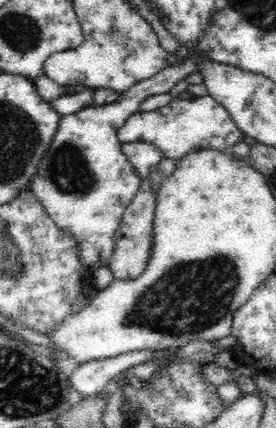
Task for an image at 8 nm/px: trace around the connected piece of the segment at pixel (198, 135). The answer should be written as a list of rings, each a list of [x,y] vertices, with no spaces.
[[[209,94],[190,99],[172,98],[163,107],[135,113],[127,118],[127,122],[118,132],[122,145],[135,142],[149,143],[162,154],[162,158],[175,160],[185,157],[195,149],[231,152],[235,145],[243,142],[244,135],[234,124],[227,109],[217,104]]]

